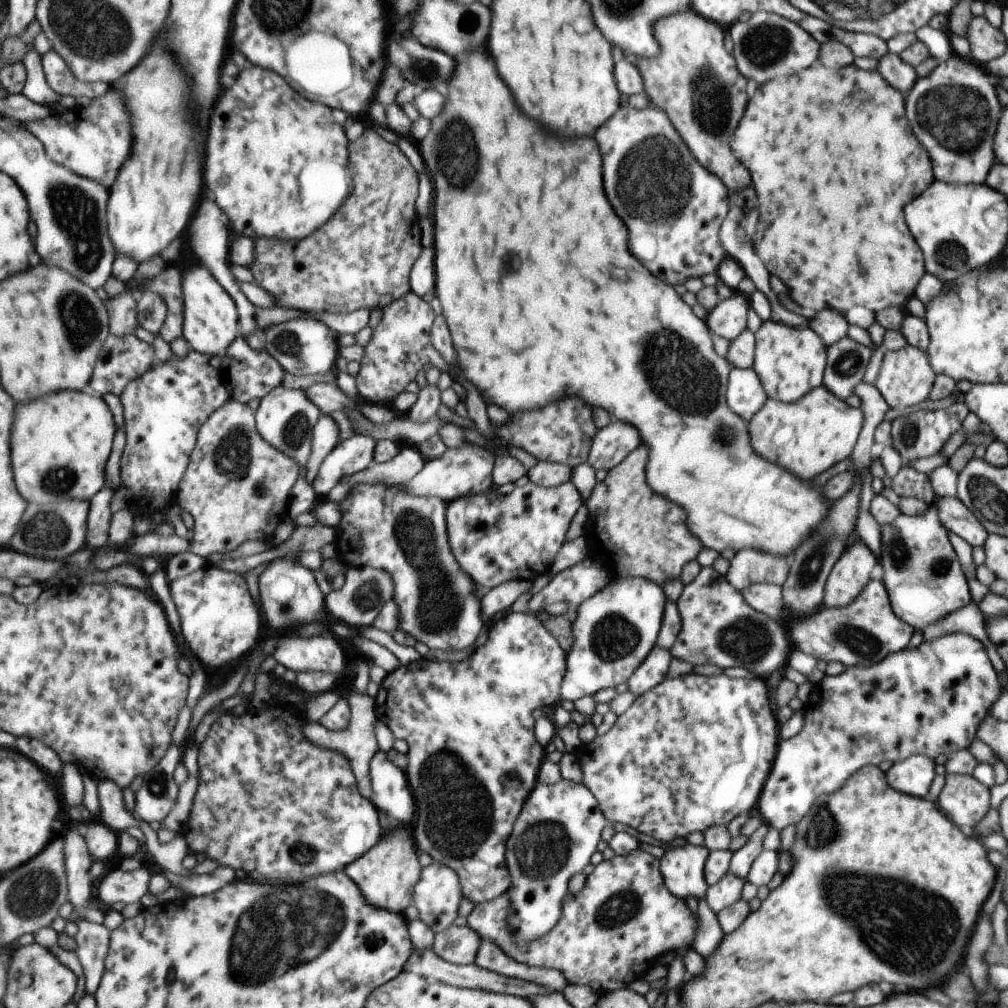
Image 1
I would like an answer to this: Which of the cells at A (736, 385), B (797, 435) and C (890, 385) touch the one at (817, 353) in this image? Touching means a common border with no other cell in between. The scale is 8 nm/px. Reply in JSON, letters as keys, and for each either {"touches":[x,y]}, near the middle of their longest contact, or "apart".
{"A":{"touches":[759,381]},"B":{"touches":[795,400]},"C":"apart"}

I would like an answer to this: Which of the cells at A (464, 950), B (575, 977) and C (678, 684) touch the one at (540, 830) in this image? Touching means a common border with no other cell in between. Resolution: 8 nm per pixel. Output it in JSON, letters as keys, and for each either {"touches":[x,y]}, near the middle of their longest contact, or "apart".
{"A":"apart","B":{"touches":[533,938]},"C":{"touches":[591,792]}}

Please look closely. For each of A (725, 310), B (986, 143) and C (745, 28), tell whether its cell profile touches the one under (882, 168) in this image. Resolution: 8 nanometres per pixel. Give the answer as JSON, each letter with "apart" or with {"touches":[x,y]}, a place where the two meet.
{"A":"apart","B":{"touches":[924,149]},"C":{"touches":[788,75]}}

